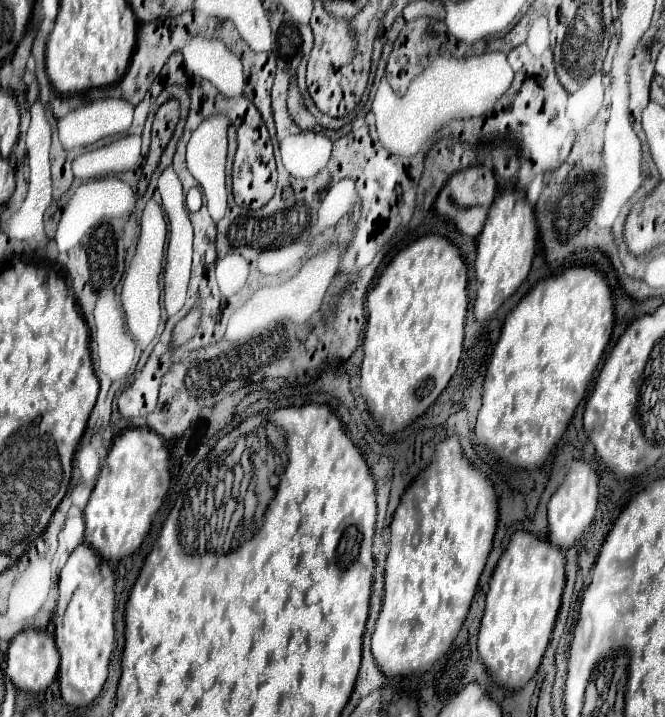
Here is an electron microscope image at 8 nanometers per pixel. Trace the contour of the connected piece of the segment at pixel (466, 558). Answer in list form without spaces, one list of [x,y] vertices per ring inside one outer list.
[[[446,437],[436,445],[430,465],[402,495],[390,525],[390,553],[384,573],[386,587],[382,611],[372,635],[372,655],[384,675],[396,677],[428,671],[448,651],[468,615],[478,579],[492,549],[496,523],[498,499],[492,483],[464,457],[458,437]]]

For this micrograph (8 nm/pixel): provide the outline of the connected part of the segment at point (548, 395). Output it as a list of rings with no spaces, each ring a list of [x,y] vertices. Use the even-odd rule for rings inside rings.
[[[574,265],[560,275],[540,279],[534,289],[510,311],[494,347],[484,379],[482,407],[476,421],[476,439],[500,459],[522,469],[540,467],[566,431],[582,401],[614,327],[614,303],[604,275],[596,267]]]

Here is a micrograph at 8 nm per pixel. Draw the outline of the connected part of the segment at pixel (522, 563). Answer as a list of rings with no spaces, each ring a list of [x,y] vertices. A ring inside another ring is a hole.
[[[526,531],[512,535],[492,573],[478,633],[480,661],[498,683],[520,689],[536,673],[554,629],[564,581],[564,553],[560,547]]]

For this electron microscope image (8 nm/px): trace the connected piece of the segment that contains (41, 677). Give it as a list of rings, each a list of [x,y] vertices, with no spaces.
[[[24,629],[20,631],[12,641],[10,641],[10,647],[8,647],[8,653],[6,653],[6,671],[12,679],[12,683],[18,687],[18,689],[24,689],[24,691],[32,691],[32,693],[38,693],[38,691],[44,691],[56,677],[58,673],[58,663],[60,663],[60,653],[56,649],[56,643],[54,643],[54,637],[42,629]]]

